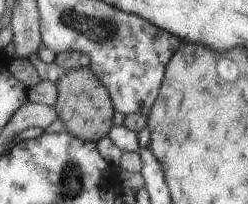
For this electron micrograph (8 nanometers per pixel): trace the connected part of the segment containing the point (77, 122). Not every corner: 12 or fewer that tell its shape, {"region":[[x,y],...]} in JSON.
{"region":[[88,67],[56,81],[63,130],[97,143],[111,130],[107,91]]}

